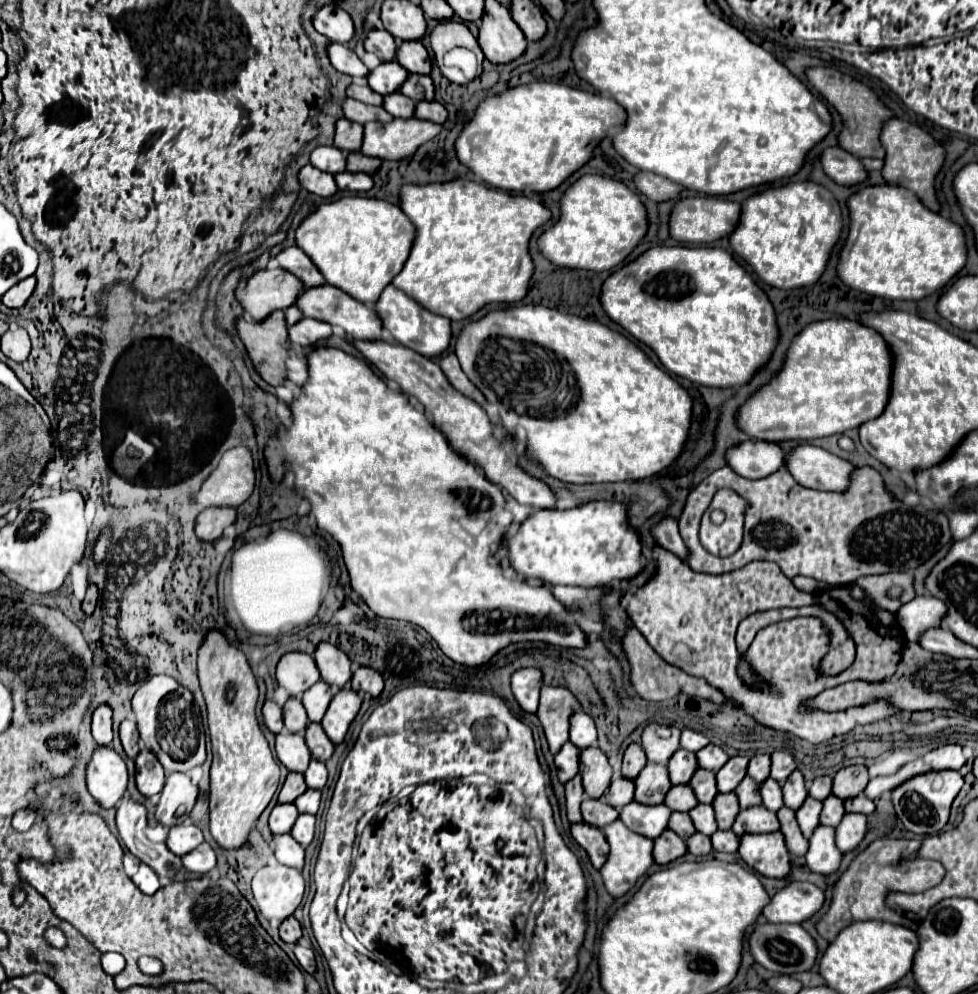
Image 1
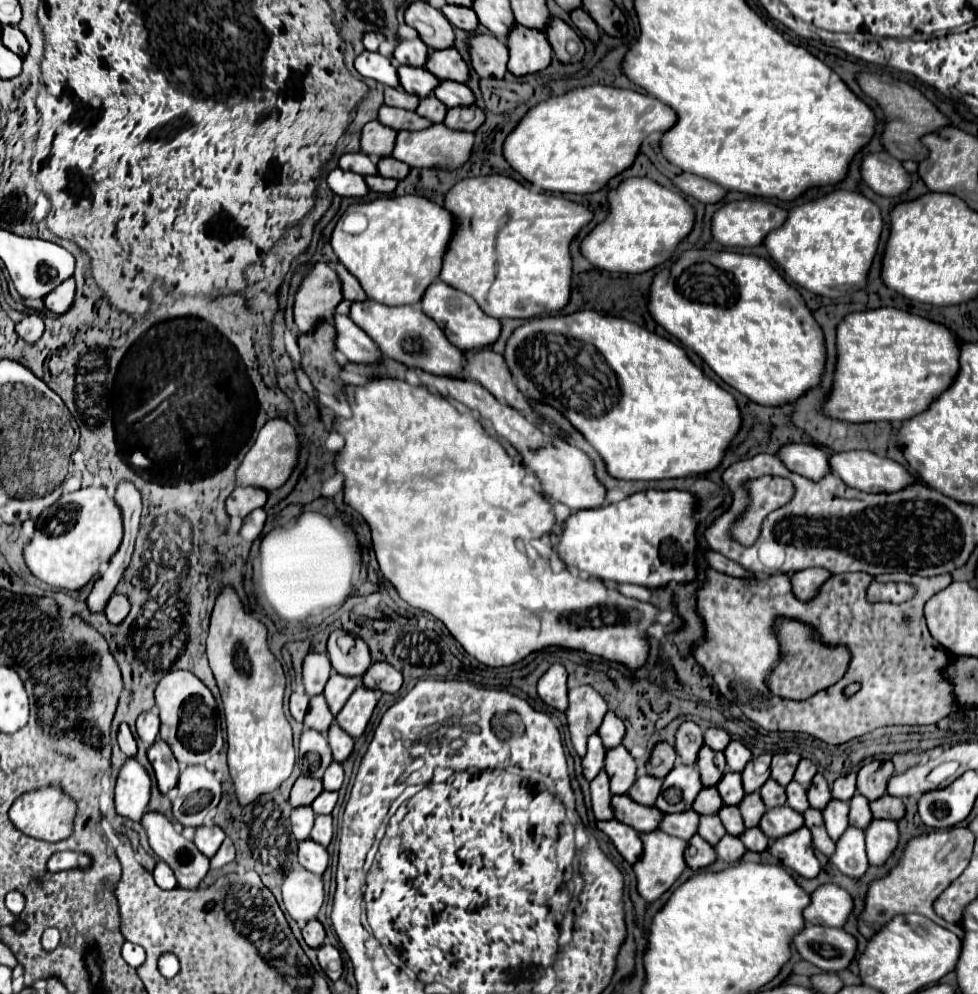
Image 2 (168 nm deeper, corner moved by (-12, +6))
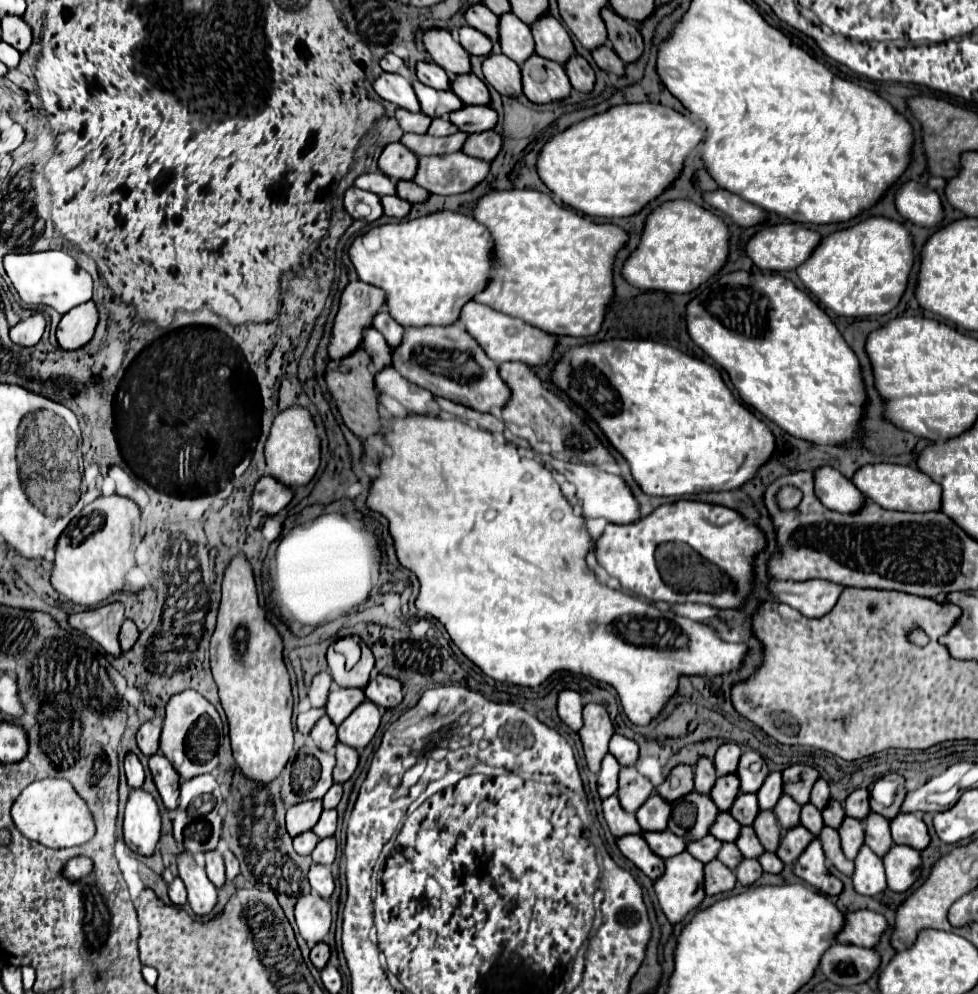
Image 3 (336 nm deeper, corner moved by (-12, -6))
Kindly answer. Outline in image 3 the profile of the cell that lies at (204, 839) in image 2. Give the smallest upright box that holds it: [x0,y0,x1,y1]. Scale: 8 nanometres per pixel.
[205,850,225,888]

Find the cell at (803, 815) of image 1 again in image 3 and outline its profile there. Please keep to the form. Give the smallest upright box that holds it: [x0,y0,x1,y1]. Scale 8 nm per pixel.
[839,818,865,860]

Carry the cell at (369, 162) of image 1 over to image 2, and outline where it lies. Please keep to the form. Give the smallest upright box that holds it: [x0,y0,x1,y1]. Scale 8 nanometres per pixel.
[377,156,409,180]

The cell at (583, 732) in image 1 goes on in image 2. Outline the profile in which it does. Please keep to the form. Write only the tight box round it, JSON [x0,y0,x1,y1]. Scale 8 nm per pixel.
[597,712,625,748]

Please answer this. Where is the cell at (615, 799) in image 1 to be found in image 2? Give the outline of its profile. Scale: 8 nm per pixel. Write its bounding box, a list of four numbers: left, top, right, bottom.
[627,776,661,806]

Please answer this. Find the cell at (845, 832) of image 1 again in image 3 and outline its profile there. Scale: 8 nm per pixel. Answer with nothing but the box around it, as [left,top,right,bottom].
[883,844,923,894]

